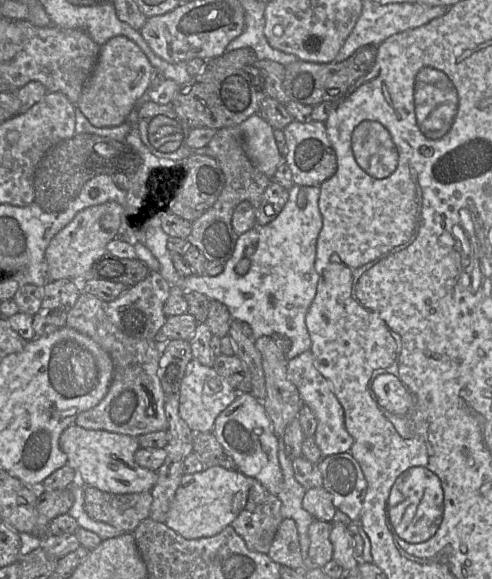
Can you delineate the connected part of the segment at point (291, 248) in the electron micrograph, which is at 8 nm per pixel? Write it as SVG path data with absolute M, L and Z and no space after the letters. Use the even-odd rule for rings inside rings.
M154 179L154 184L151 186L151 195L147 196L150 207L147 215L142 218L148 219L147 231L141 232L141 240L155 256L160 264L160 274L171 286L180 286L184 293L185 291L196 291L204 294L210 300L217 300L227 306L232 319L246 322L252 328L252 340L262 336L272 337L273 335L284 335L291 340L292 347L286 354L287 359L294 359L303 352L311 350L311 338L306 325L307 312L315 298L318 285L318 273L315 269L315 260L317 253L317 240L323 226L322 215L319 209L319 197L321 194L320 186L306 186L307 204L304 208L300 208L297 204L297 196L300 192L299 185L294 184L289 189L289 198L279 215L269 224L262 227L255 226L238 236L235 249L232 256L224 264L224 270L217 276L195 276L191 275L182 278L176 271L172 258L171 251L167 247L169 236L161 228L158 215L161 211L159 204L156 202L160 199L158 195L164 196L164 188L157 188L157 180ZM257 244L255 253L252 255L250 262L251 266L245 275L239 275L235 271L237 263L244 257L245 249L251 245Z

